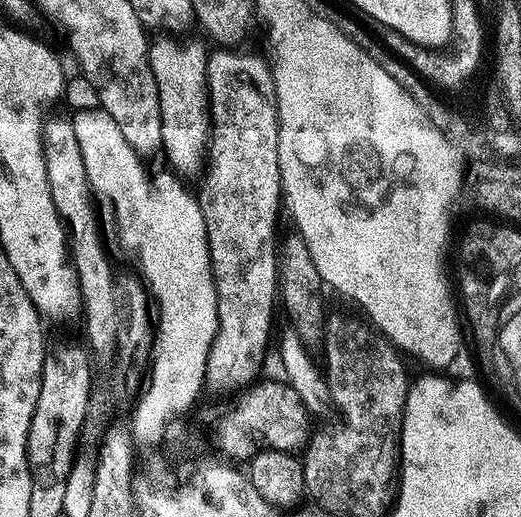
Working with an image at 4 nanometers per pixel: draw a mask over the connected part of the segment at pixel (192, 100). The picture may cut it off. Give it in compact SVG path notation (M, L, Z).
M156 38L156 40L147 45L146 51L148 54L148 65L152 71L152 77L156 83L156 90L158 98L160 99L160 122L162 130L162 152L163 155L168 155L168 160L172 163L172 168L176 172L181 172L184 176L192 176L196 171L203 169L206 164L206 149L209 147L209 133L210 133L210 115L209 115L209 95L208 95L208 61L206 59L206 52L200 48L187 48L184 44L178 44L177 39L174 38Z

